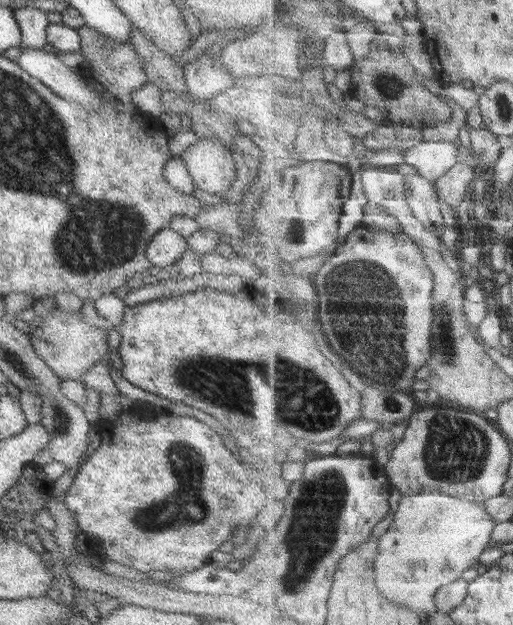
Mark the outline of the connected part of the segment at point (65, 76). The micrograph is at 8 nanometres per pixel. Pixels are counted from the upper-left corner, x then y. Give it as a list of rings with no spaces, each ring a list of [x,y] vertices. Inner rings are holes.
[[[21,48],[16,59],[23,72],[42,82],[55,94],[75,101],[88,111],[98,107],[96,92],[84,83],[83,77],[57,59],[56,54],[46,53],[43,49]]]

